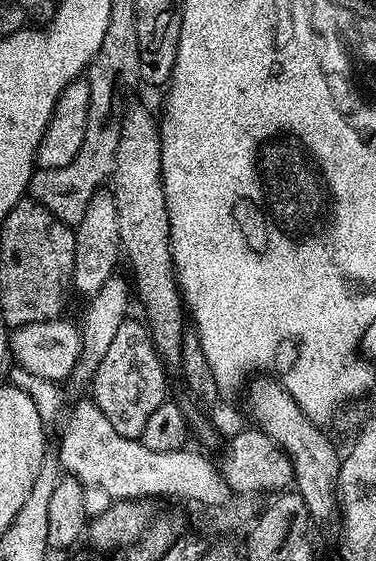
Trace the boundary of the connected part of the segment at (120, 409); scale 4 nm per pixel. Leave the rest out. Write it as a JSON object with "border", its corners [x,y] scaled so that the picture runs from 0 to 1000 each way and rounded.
{"border":[[[338,569],[327,574],[285,633],[266,636],[255,651],[258,674],[247,679],[242,713],[263,725],[263,733],[274,733],[274,740],[285,740],[285,754],[295,754],[295,761],[306,761],[316,775],[372,781],[391,745],[423,727],[423,718],[444,713],[444,658],[407,617],[394,578],[375,569]]]}

